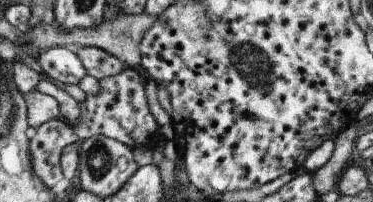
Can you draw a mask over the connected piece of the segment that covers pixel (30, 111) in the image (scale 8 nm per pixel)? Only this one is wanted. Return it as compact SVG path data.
M37 89L23 95L27 114L27 125L35 130L52 119L59 118L59 110L52 95L42 93Z

